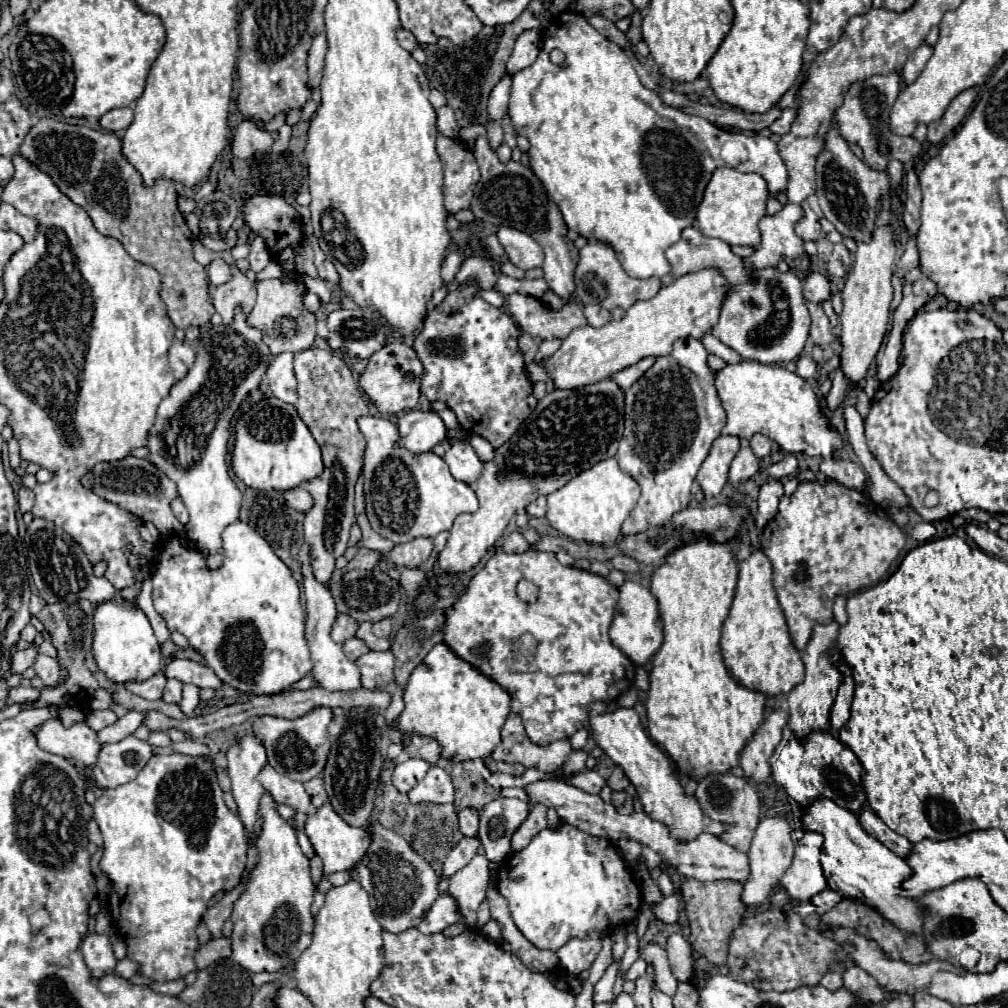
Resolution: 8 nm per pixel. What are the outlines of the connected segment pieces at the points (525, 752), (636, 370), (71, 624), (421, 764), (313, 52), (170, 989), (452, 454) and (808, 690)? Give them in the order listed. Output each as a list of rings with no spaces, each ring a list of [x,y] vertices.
[[[510,714],[506,724],[502,726],[502,742],[491,757],[496,761],[524,764],[526,768],[540,768],[544,772],[560,770],[564,760],[570,756],[572,746],[570,740],[556,740],[546,746],[538,746],[528,740],[526,730],[522,726],[520,714]]]
[[[648,356],[648,358],[644,358],[644,360],[640,360],[638,364],[634,364],[634,366],[628,366],[628,368],[624,368],[622,372],[616,372],[614,374],[614,382],[620,386],[620,388],[630,388],[652,364],[656,362],[656,358],[652,358],[652,356]]]
[[[78,600],[74,604],[66,604],[66,602],[58,602],[58,604],[46,604],[36,616],[42,620],[44,628],[50,632],[52,636],[52,644],[56,646],[58,650],[58,658],[60,658],[60,664],[68,670],[70,678],[60,686],[60,688],[54,688],[52,692],[44,692],[40,694],[40,700],[36,702],[36,706],[46,706],[46,704],[60,704],[60,702],[66,702],[74,696],[82,696],[84,692],[86,694],[92,694],[96,690],[100,690],[100,684],[96,682],[96,678],[92,676],[90,670],[86,670],[84,666],[84,656],[92,650],[92,614],[94,614],[94,604],[88,602],[88,600]]]
[[[406,758],[402,762],[396,764],[394,768],[394,774],[392,774],[392,784],[398,788],[398,792],[410,792],[428,772],[432,764],[424,762],[424,760],[412,760],[412,758]]]
[[[320,34],[312,40],[310,52],[308,52],[308,76],[310,76],[310,86],[316,90],[320,86],[320,78],[322,78],[322,62],[324,62],[324,54],[326,54],[326,36]]]
[[[180,978],[180,980],[172,980],[172,982],[154,982],[152,988],[156,992],[162,992],[162,994],[172,994],[172,996],[178,996],[184,988],[186,988],[186,982]]]
[[[450,440],[450,448],[444,454],[444,462],[448,464],[456,480],[462,480],[470,486],[480,478],[480,472],[484,468],[468,440]]]
[[[830,622],[826,626],[818,624],[814,628],[814,634],[806,646],[806,652],[802,656],[804,666],[806,666],[806,678],[802,684],[798,684],[790,694],[788,694],[788,728],[794,732],[794,736],[798,740],[804,740],[808,734],[812,732],[828,732],[830,730],[830,710],[834,704],[834,698],[838,694],[838,686],[842,682],[842,674],[838,672],[838,668],[830,662],[828,658],[828,650],[832,650],[832,646],[836,644],[838,638],[838,630],[840,626],[836,622]]]

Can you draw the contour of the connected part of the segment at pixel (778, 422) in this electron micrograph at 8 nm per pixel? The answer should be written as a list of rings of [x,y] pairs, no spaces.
[[[752,360],[728,364],[726,368],[716,372],[716,388],[728,414],[728,422],[722,434],[738,438],[764,434],[784,452],[800,452],[806,456],[820,454],[822,458],[830,458],[830,454],[844,448],[844,438],[822,414],[820,400],[814,388],[804,378],[788,372],[782,366],[766,366]]]

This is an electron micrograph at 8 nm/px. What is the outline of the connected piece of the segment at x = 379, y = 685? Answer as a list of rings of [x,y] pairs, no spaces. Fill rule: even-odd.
[[[368,652],[356,660],[360,674],[362,674],[362,686],[366,690],[384,690],[392,696],[392,702],[388,710],[384,712],[388,722],[394,722],[400,712],[404,710],[402,700],[402,686],[394,680],[394,656],[392,652]]]

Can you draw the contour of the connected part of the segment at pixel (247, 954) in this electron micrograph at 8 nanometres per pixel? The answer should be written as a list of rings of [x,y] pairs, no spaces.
[[[264,792],[262,800],[260,800],[258,816],[262,820],[262,830],[260,830],[258,842],[256,842],[258,862],[252,868],[246,890],[236,900],[234,912],[230,916],[230,920],[234,924],[234,932],[230,938],[232,940],[232,960],[236,960],[242,968],[246,968],[252,974],[276,972],[276,970],[292,964],[308,948],[308,944],[312,940],[312,926],[314,926],[310,906],[312,906],[314,890],[316,890],[316,886],[310,880],[310,862],[298,844],[296,830],[280,816],[278,804],[272,800],[272,794]]]

